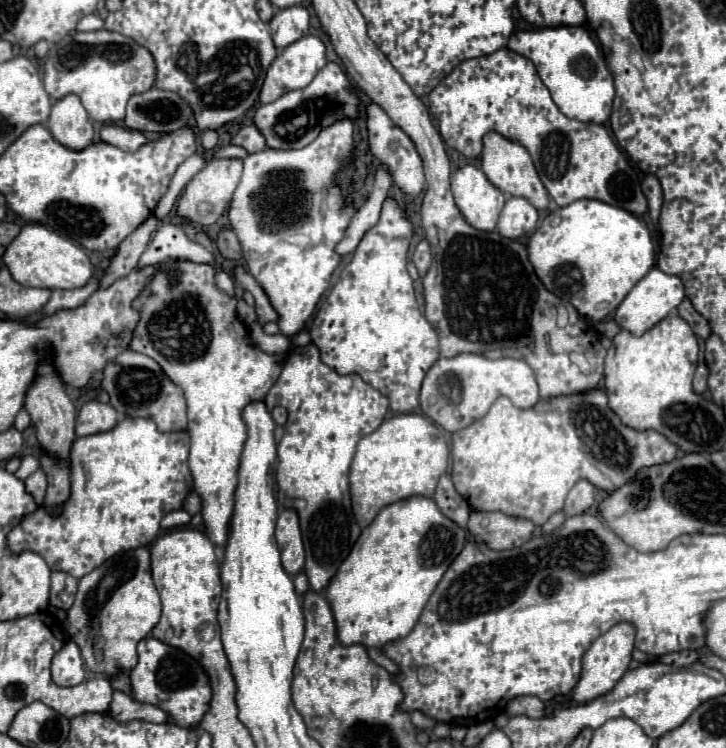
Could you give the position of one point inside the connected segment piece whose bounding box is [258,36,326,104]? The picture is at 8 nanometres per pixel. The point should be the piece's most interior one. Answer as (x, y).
(297, 64)

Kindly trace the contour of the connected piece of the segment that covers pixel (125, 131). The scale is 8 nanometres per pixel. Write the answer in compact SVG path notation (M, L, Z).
M104 124L100 130L100 138L112 146L118 146L122 150L138 150L142 144L148 142L148 138L140 130L130 130L126 126L118 124Z

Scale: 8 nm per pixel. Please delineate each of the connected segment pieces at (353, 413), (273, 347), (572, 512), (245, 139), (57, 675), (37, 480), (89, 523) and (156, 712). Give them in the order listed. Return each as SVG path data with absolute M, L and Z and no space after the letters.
M310 344L290 352L265 403L269 411L275 406L288 410L284 436L278 444L278 504L298 512L306 550L304 572L310 588L322 592L360 536L350 508L348 470L358 440L382 424L388 412L388 398L368 386L358 374L336 374L320 360L318 348Z
M254 322L250 326L250 334L254 338L254 342L268 354L282 354L282 352L288 352L290 348L290 340L282 334L276 334L276 336L270 336L270 334L264 334L262 332L262 326L258 322Z
M580 480L568 494L566 502L564 502L564 514L570 516L578 516L584 514L592 504L594 504L594 486L586 480Z
M252 124L252 126L244 126L244 128L240 128L240 130L232 136L230 144L234 144L234 146L242 146L248 154L252 154L252 152L260 152L260 150L266 148L264 138L262 138L262 134L256 130L254 124Z
M74 642L64 644L52 658L52 680L58 686L76 686L86 678L80 650Z
M38 468L32 476L28 476L24 480L26 484L26 490L36 498L36 502L40 504L44 500L44 494L46 494L46 474L42 474L42 468Z
M126 416L108 432L76 438L70 452L72 494L64 504L62 514L52 518L44 508L38 508L34 514L22 518L22 522L8 534L10 550L34 550L52 570L68 572L80 580L114 554L152 544L160 532L162 516L172 510L180 510L188 492L192 490L192 474L186 462L188 450L190 436L186 430L160 432L150 418Z
M114 692L114 700L110 704L108 714L112 718L116 718L118 722L128 722L128 720L146 720L146 722L154 722L154 724L166 724L170 722L170 716L160 710L158 706L152 704L144 704L134 700L132 696L124 694L124 692Z

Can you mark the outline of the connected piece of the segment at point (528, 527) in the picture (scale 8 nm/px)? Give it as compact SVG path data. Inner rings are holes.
M472 510L468 520L472 536L480 538L492 550L510 550L530 540L534 524L524 518L512 518L502 512L476 512Z

